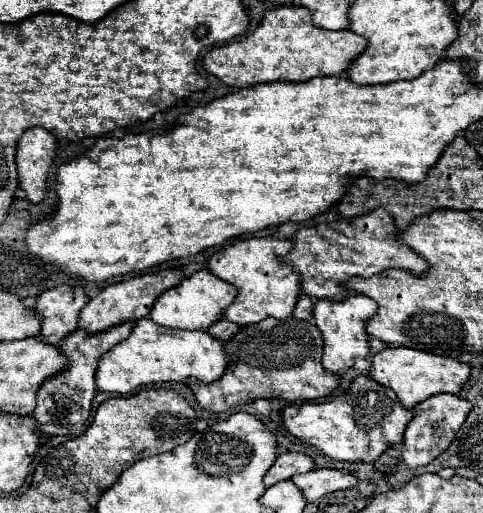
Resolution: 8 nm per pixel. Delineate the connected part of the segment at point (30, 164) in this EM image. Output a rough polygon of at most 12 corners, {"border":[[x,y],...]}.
{"border":[[31,127],[17,145],[19,187],[31,203],[47,195],[55,137]]}

